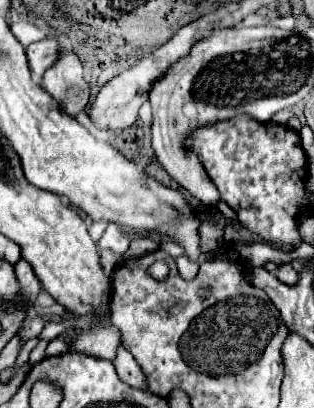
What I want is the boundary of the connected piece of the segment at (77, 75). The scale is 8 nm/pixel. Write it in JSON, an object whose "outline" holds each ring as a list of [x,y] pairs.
{"outline":[[[61,48],[57,62],[45,72],[41,86],[69,112],[75,116],[89,102],[89,84],[83,74],[83,66],[79,58]]]}

